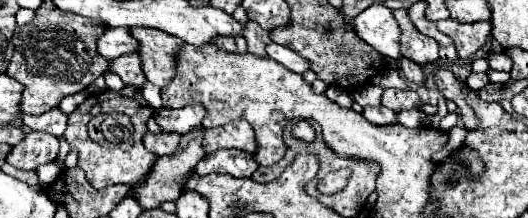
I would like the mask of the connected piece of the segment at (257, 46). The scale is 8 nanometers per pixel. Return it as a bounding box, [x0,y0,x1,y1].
[243,21,269,57]

